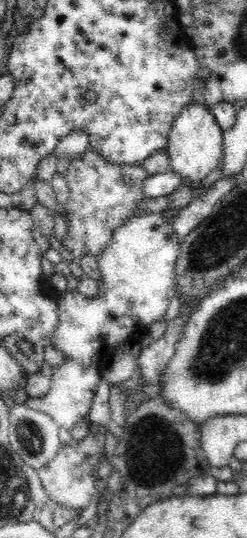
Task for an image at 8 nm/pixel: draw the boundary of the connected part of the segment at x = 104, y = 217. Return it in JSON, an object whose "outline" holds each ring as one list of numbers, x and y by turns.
{"outline":[[88,148,82,154,76,154,65,174,69,186,66,209,67,234,61,244,72,252,76,258,90,253,99,254,111,241,112,233,124,221,134,215,148,215,154,212,139,210,139,204,146,198,143,195,145,180,150,177,140,164,128,166,125,164,111,164,106,162,95,150]]}

